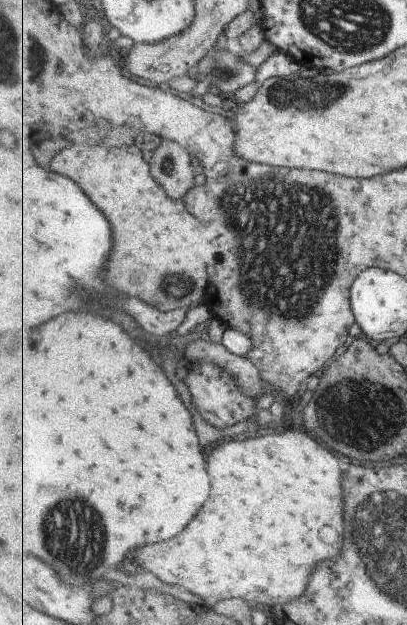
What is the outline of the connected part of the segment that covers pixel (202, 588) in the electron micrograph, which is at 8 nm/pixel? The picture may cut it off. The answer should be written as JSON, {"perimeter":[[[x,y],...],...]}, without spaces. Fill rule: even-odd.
{"perimeter":[[[263,429],[256,435],[244,436],[240,441],[236,439],[236,441],[222,442],[218,447],[222,447],[222,451],[216,451],[214,455],[210,455],[210,461],[208,461],[208,473],[212,475],[212,495],[210,495],[208,503],[204,503],[204,507],[200,509],[200,515],[196,515],[196,519],[192,519],[192,523],[176,539],[140,549],[138,551],[140,563],[142,565],[146,563],[146,571],[156,575],[160,581],[184,587],[190,593],[196,593],[196,595],[200,595],[200,598],[208,599],[211,602],[243,599],[247,603],[256,601],[256,603],[274,607],[300,599],[306,593],[306,587],[310,583],[310,577],[312,577],[316,565],[338,557],[344,547],[344,531],[346,531],[344,529],[344,471],[342,471],[340,459],[330,449],[326,449],[325,445],[318,443],[314,437],[310,437],[302,431],[291,431],[290,429],[282,429],[282,433],[272,433],[269,429]]]}

